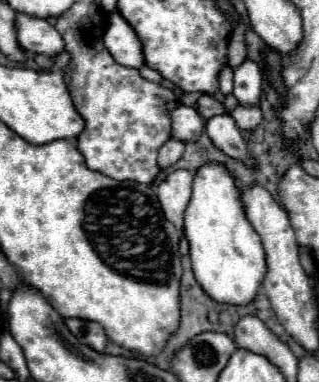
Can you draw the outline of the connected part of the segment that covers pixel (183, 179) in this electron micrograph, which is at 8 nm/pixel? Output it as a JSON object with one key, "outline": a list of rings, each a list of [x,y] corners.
{"outline":[[[179,169],[169,173],[167,179],[157,185],[157,197],[161,209],[177,229],[183,229],[183,213],[191,199],[191,183],[193,183],[193,173]]]}

